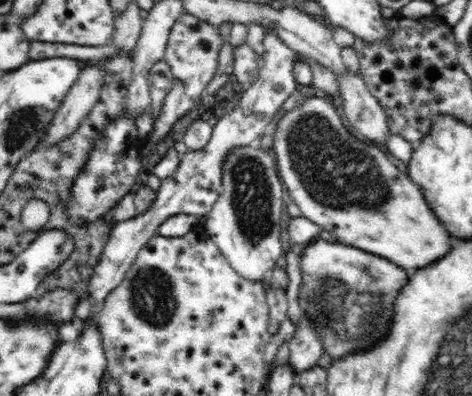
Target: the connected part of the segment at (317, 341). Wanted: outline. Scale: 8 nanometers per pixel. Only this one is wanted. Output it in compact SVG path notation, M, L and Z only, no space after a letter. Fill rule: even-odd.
M304 316L299 321L299 326L291 338L289 348L288 363L294 368L297 375L317 364L324 348L315 323L311 319Z

